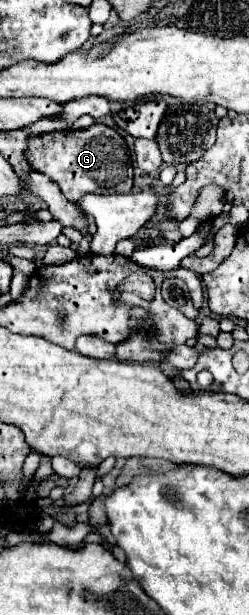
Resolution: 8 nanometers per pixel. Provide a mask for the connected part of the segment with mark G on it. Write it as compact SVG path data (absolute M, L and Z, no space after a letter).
M94 124L88 130L34 136L28 140L28 162L32 168L50 176L60 186L66 200L74 204L78 204L84 194L126 194L134 180L126 140L104 124Z

